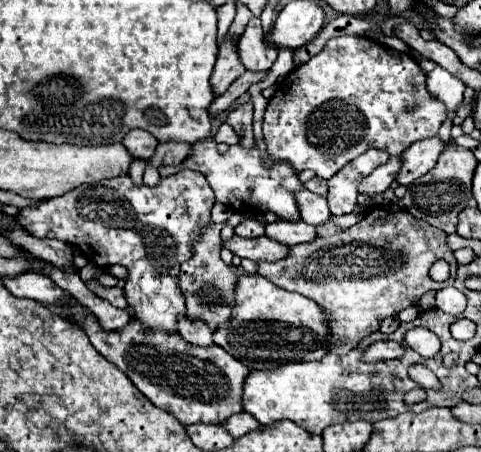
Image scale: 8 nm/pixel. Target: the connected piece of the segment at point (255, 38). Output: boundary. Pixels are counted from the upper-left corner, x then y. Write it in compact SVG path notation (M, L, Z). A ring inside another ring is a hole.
M260 18L250 20L244 36L240 38L238 50L240 50L240 62L244 62L244 68L250 72L268 72L278 58L278 50L270 48L264 42Z

